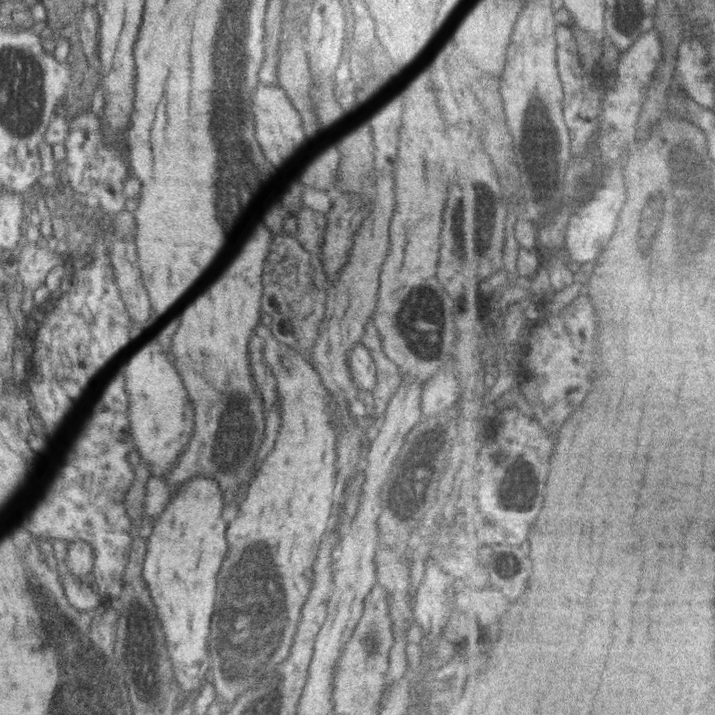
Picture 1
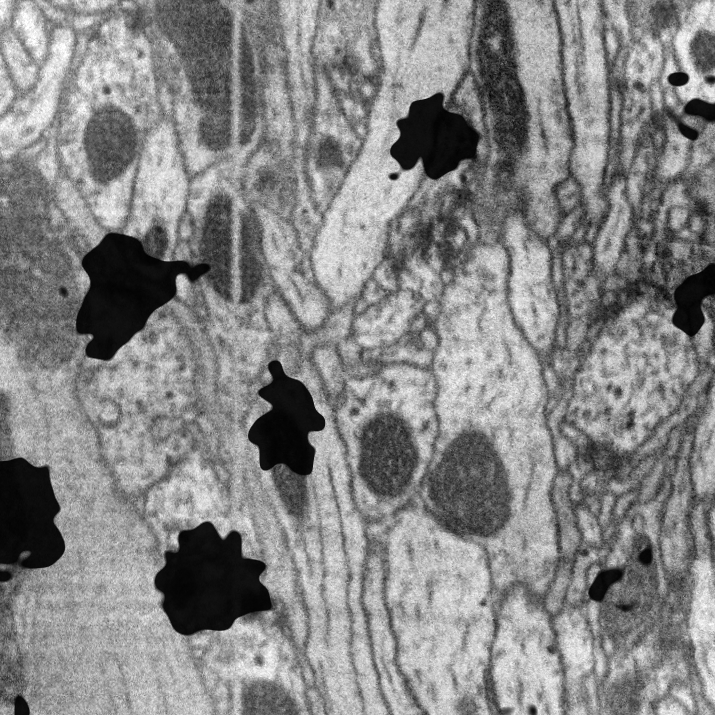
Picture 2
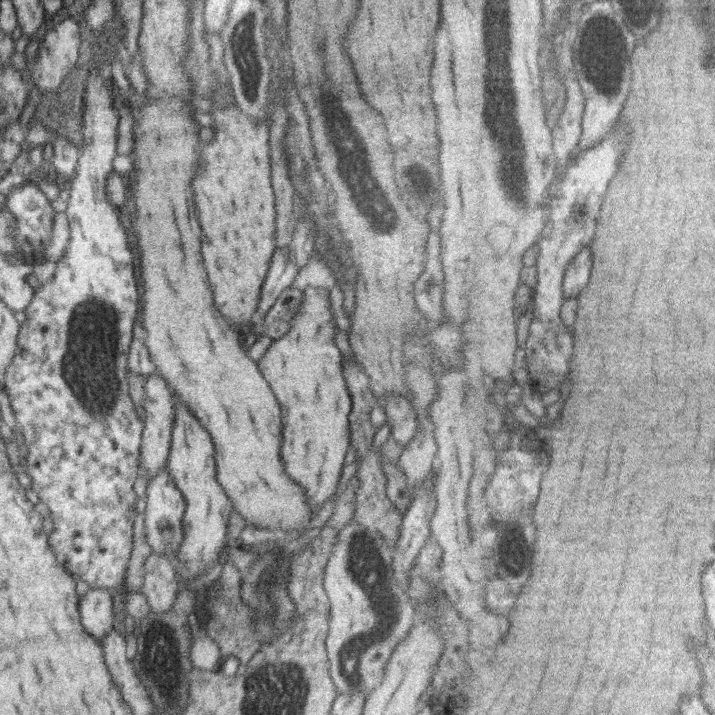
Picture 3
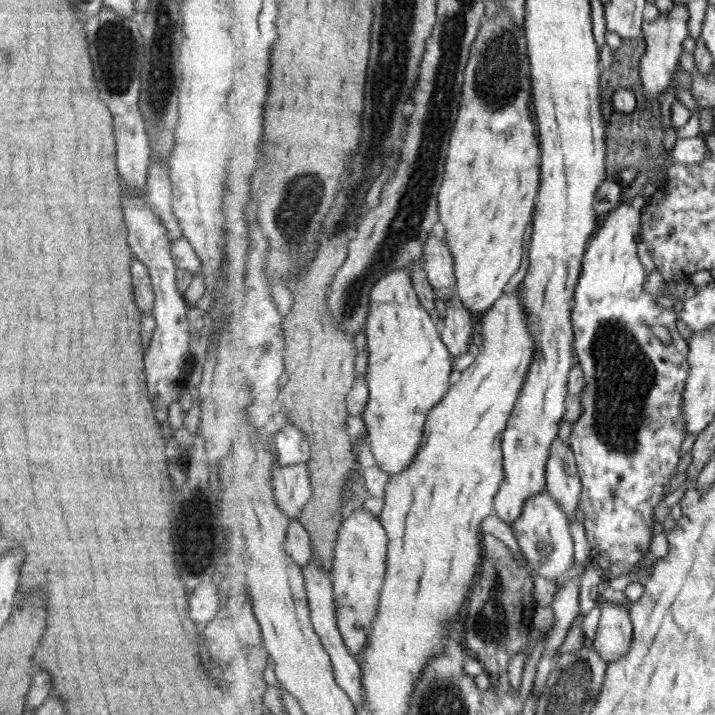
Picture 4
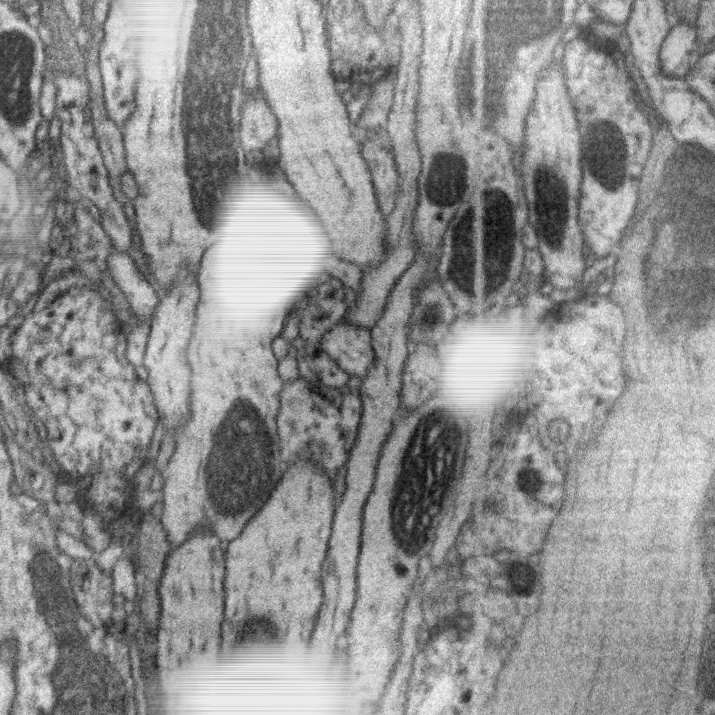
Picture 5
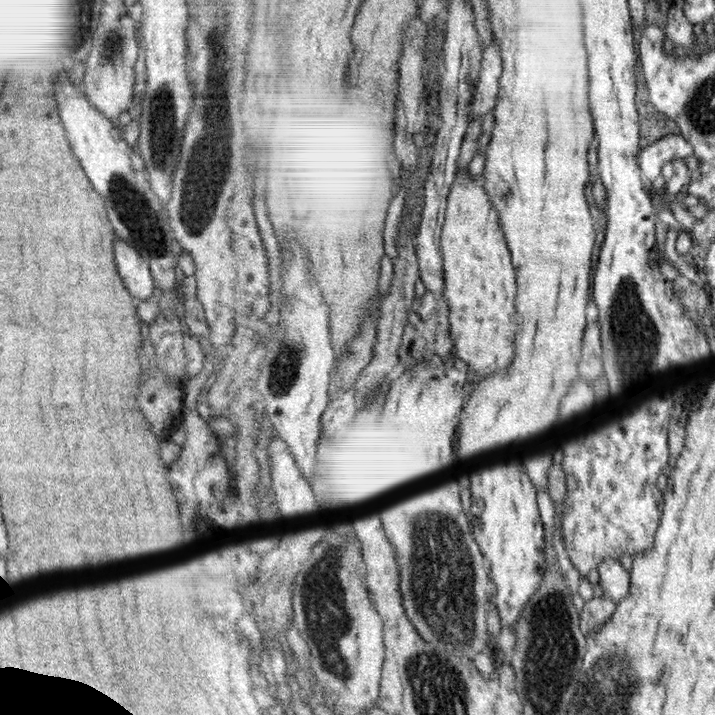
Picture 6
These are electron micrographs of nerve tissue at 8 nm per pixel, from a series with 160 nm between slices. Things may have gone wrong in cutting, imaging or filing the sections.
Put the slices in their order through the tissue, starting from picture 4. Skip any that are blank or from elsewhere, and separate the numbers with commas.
4, 3, 6, 1, 5, 2

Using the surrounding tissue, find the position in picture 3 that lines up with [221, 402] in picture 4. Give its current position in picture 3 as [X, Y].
[493, 402]

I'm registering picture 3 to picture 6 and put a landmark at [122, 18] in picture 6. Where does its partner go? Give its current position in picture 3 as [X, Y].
[594, 13]

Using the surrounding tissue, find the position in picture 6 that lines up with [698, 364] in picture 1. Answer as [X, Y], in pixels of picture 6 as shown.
[14, 379]

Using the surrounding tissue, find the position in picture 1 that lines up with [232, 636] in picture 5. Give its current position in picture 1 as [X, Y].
[222, 627]

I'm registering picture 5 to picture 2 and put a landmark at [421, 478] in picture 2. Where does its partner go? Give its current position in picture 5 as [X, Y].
[293, 478]

